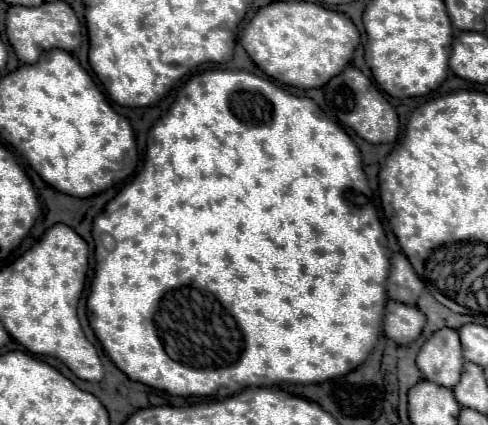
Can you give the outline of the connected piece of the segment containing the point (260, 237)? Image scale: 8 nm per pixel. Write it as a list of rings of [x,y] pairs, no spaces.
[[[210,69],[206,73],[194,75],[186,85],[180,89],[180,93],[176,98],[176,103],[170,107],[168,115],[162,118],[154,127],[152,127],[152,135],[148,133],[148,141],[146,141],[146,161],[144,167],[135,177],[126,184],[106,207],[104,211],[94,219],[92,225],[92,237],[96,243],[96,275],[90,287],[90,293],[87,298],[87,316],[91,328],[93,329],[98,341],[102,343],[104,351],[108,353],[108,357],[114,361],[114,365],[126,373],[128,379],[132,381],[140,381],[148,387],[154,387],[158,391],[166,391],[170,395],[180,395],[180,397],[190,397],[190,395],[198,395],[198,397],[206,397],[206,395],[216,395],[216,397],[230,397],[238,391],[242,391],[244,387],[272,387],[280,383],[322,383],[328,379],[336,379],[340,375],[346,375],[348,371],[360,367],[364,363],[364,359],[370,355],[370,351],[374,349],[374,343],[382,331],[382,317],[384,317],[384,305],[386,305],[386,277],[388,277],[388,269],[390,269],[390,257],[388,257],[388,249],[384,245],[386,237],[384,237],[384,229],[377,214],[375,203],[372,203],[372,193],[368,187],[368,179],[364,175],[362,169],[362,157],[358,147],[354,145],[354,141],[346,135],[346,131],[340,127],[340,124],[330,121],[322,109],[308,97],[296,97],[288,91],[284,91],[282,87],[278,87],[276,83],[262,79],[254,73],[248,71],[232,71],[232,69]]]

